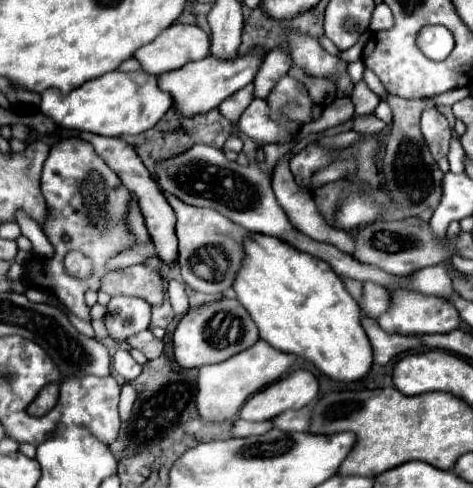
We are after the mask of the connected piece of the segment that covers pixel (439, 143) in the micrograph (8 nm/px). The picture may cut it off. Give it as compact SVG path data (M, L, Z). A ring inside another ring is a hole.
M434 106L422 112L422 134L434 158L448 154L448 140L452 136L452 130L448 126L446 116L440 114Z

